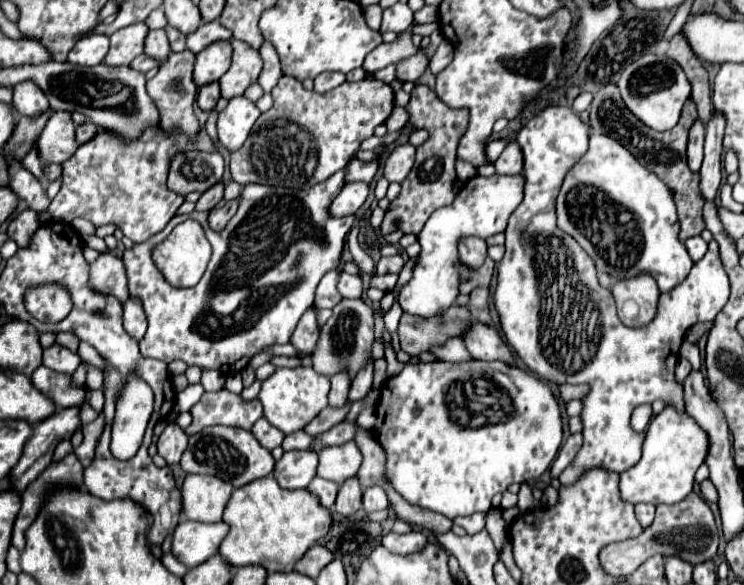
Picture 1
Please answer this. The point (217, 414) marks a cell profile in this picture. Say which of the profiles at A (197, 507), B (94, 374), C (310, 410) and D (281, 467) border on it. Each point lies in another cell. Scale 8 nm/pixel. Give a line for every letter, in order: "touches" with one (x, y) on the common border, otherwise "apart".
A: apart
B: apart
C: touches (261, 406)
D: apart

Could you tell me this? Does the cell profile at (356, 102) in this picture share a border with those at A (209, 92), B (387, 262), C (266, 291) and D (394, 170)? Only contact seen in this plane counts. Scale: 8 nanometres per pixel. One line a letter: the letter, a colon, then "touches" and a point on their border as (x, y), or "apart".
A: apart
B: apart
C: touches (293, 188)
D: apart

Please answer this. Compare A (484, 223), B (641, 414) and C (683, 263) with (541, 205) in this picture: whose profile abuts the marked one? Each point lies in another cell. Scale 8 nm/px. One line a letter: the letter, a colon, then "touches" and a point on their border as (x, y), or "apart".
A: touches (519, 203)
B: touches (632, 412)
C: touches (555, 209)

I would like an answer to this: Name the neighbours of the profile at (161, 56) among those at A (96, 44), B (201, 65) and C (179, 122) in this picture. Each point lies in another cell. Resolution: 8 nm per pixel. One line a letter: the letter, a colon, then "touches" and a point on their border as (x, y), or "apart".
A: apart
B: apart
C: touches (166, 60)

